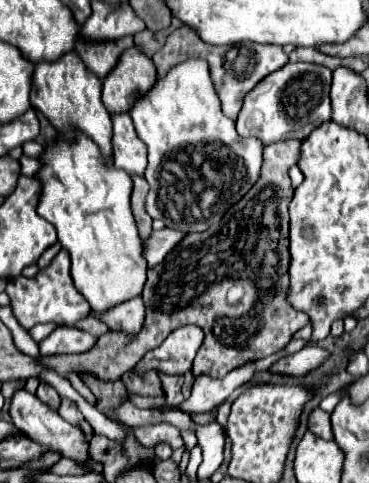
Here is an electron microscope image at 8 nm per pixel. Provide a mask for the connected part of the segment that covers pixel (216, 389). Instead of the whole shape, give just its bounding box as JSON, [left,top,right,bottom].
[181,339,307,412]

